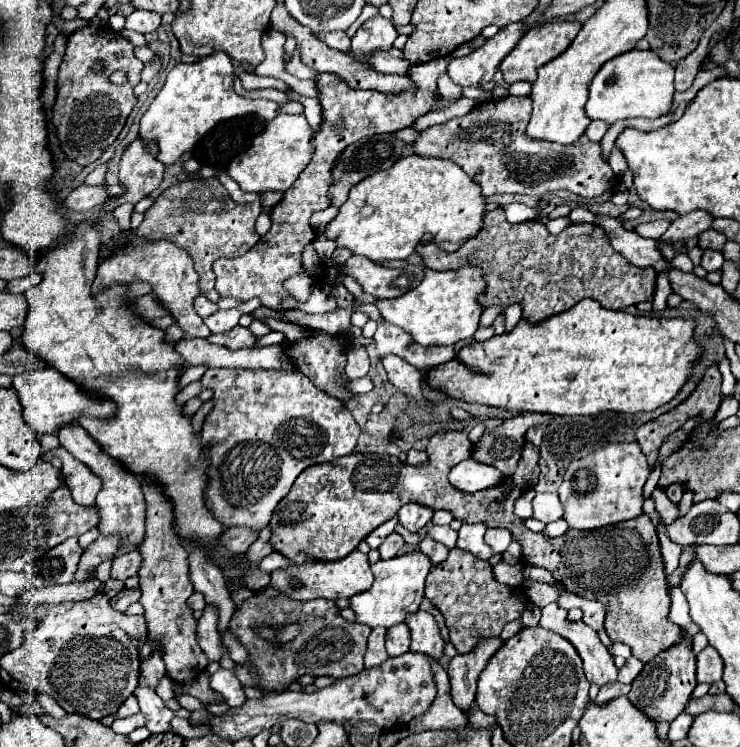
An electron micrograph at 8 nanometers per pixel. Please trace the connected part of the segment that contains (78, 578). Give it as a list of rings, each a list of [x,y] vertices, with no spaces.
[[[113,537],[95,539],[81,555],[81,561],[79,561],[79,567],[75,573],[75,583],[87,581],[89,575],[99,567],[99,563],[103,563],[109,557],[115,557],[115,553],[117,553],[117,539],[113,539]]]

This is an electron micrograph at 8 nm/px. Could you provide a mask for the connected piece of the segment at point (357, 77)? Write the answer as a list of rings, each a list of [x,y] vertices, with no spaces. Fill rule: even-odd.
[[[275,5],[273,13],[271,13],[271,25],[273,29],[281,31],[281,33],[291,33],[297,39],[297,45],[301,49],[301,61],[308,67],[319,71],[319,73],[335,73],[341,81],[345,81],[349,87],[353,89],[377,89],[381,93],[401,93],[401,91],[415,91],[415,85],[411,83],[409,77],[401,77],[401,75],[383,75],[383,73],[375,73],[369,67],[353,61],[347,53],[337,51],[337,49],[329,49],[323,41],[319,41],[307,27],[301,27],[299,23],[293,23],[293,19],[289,19],[289,13],[285,11],[285,5]]]

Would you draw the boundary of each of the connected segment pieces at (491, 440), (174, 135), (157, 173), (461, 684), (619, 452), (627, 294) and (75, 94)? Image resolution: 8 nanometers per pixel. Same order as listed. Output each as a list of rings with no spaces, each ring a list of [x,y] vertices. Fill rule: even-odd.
[[[529,411],[505,419],[499,427],[489,429],[479,437],[471,457],[479,463],[497,467],[503,475],[511,475],[517,469],[511,465],[515,465],[521,457],[527,429],[537,423],[551,423],[551,419],[553,419],[551,415],[529,413]]]
[[[217,51],[213,55],[203,57],[199,63],[175,65],[163,89],[149,105],[147,113],[141,117],[139,139],[143,145],[151,145],[153,141],[159,147],[157,159],[163,165],[177,163],[185,153],[189,153],[195,143],[209,133],[221,121],[229,121],[235,117],[243,117],[247,113],[257,113],[265,120],[272,120],[277,115],[277,103],[267,99],[247,99],[233,91],[233,65],[229,55]]]
[[[135,139],[119,163],[119,183],[125,187],[125,193],[119,199],[113,199],[107,211],[113,211],[123,203],[137,203],[153,193],[161,185],[163,173],[165,167],[161,167],[147,151],[141,151],[141,141]]]
[[[501,637],[487,639],[485,643],[479,643],[471,653],[455,655],[451,659],[447,669],[449,683],[451,683],[451,699],[461,711],[467,711],[473,705],[477,679],[501,645],[503,645]]]
[[[609,443],[587,457],[573,461],[559,487],[559,497],[565,507],[563,519],[571,529],[589,531],[639,517],[643,513],[643,485],[647,477],[649,463],[637,443]]]
[[[501,207],[487,211],[481,233],[465,241],[457,251],[447,253],[435,243],[429,243],[419,245],[417,253],[423,257],[423,265],[435,271],[461,269],[467,265],[481,267],[487,287],[477,299],[479,305],[483,309],[495,305],[505,309],[513,303],[521,303],[523,319],[527,319],[531,325],[567,311],[585,297],[617,311],[641,301],[653,301],[655,291],[655,271],[651,267],[639,269],[631,265],[611,247],[601,227],[593,225],[589,233],[581,233],[581,225],[571,223],[559,235],[553,235],[537,219],[511,225]]]
[[[81,27],[73,31],[65,43],[65,55],[59,65],[57,77],[57,99],[53,105],[53,127],[57,131],[61,151],[77,161],[79,165],[89,165],[97,161],[103,151],[117,139],[125,119],[137,103],[133,87],[141,81],[139,73],[143,63],[133,55],[133,43],[129,43],[121,33],[111,27]],[[95,63],[105,63],[101,71],[91,71]],[[113,71],[125,71],[127,83],[113,85],[109,75]]]

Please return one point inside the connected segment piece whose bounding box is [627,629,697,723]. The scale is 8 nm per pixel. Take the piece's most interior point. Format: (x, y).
(662, 689)

